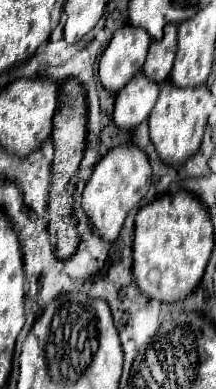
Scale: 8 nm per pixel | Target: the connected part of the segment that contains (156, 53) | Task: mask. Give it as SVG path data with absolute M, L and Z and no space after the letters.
M167 24L163 32L165 32L163 40L151 42L151 50L143 66L143 74L157 84L169 78L177 54L177 24Z

